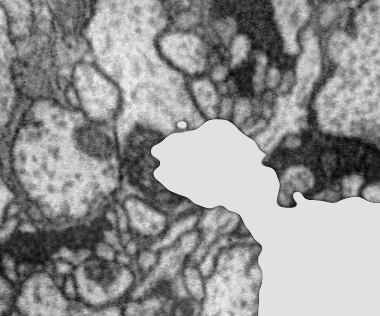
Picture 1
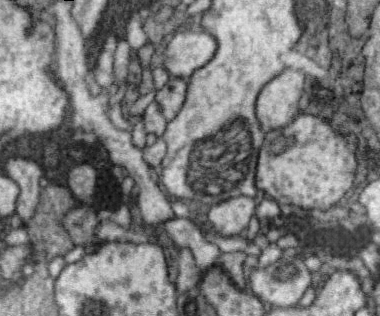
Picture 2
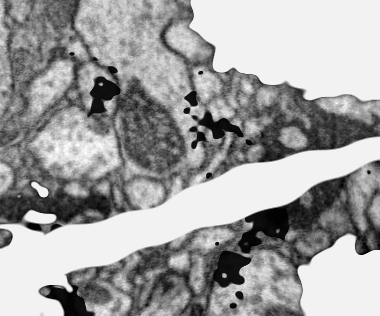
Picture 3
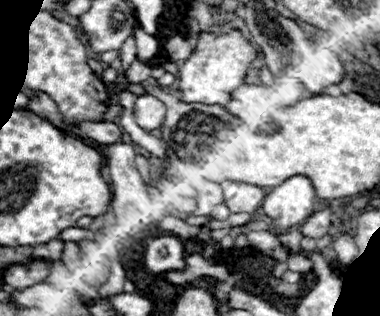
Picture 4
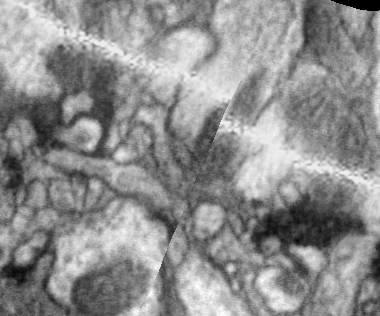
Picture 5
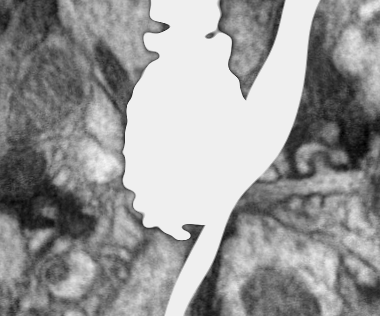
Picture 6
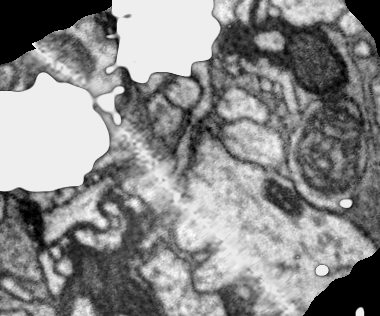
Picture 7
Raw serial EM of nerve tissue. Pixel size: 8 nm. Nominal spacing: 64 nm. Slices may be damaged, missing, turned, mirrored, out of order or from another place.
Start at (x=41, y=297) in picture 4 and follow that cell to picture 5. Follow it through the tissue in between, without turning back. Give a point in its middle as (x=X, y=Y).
(x=24, y=214)

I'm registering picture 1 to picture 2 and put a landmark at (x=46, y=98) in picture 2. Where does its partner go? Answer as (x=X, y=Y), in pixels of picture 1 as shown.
(x=333, y=98)

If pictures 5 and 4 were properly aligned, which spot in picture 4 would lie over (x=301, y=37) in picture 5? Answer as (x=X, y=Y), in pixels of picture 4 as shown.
(x=363, y=100)

